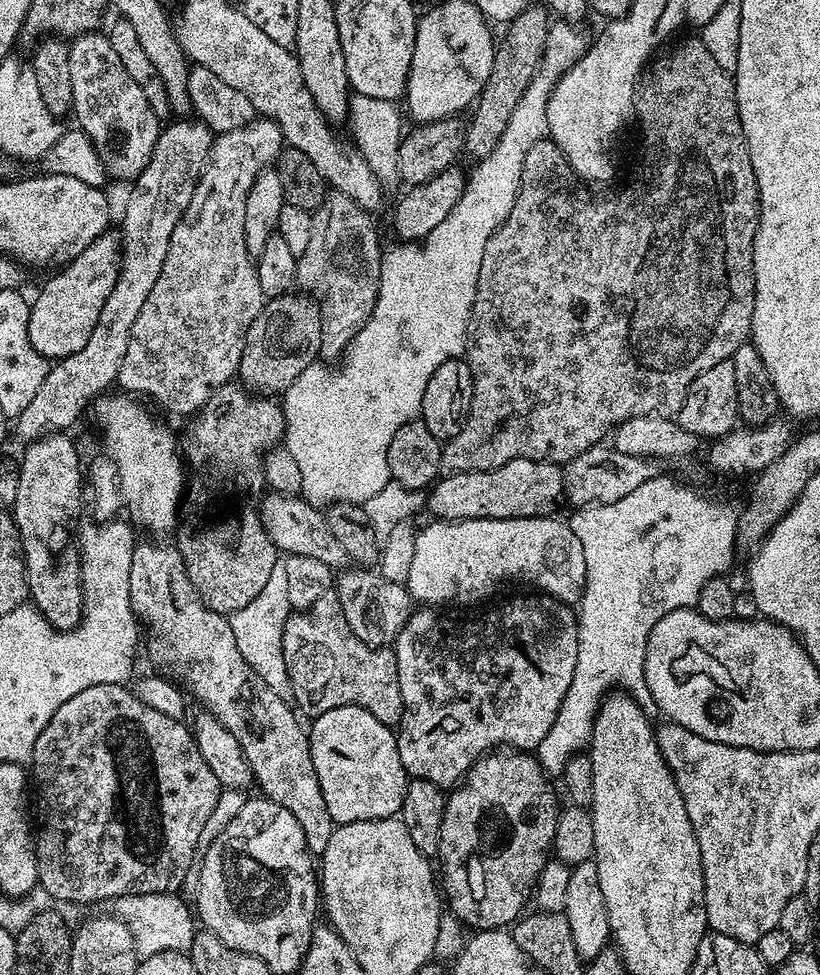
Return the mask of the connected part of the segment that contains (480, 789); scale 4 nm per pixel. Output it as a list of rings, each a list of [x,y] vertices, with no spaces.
[[[493,750],[480,757],[475,764],[472,765],[467,776],[464,777],[459,786],[453,787],[447,793],[444,802],[444,817],[442,818],[442,834],[440,835],[440,851],[438,853],[438,861],[440,860],[440,868],[444,871],[444,880],[442,876],[442,892],[446,897],[446,904],[452,907],[452,912],[464,924],[469,924],[472,930],[487,930],[489,928],[503,929],[505,926],[511,925],[525,911],[524,903],[529,903],[530,897],[533,895],[536,887],[536,879],[538,874],[543,870],[545,864],[550,859],[550,853],[553,851],[554,845],[552,839],[556,833],[556,818],[558,815],[558,807],[556,808],[556,796],[552,792],[548,792],[549,777],[540,766],[539,760],[535,755],[529,754],[524,750]]]

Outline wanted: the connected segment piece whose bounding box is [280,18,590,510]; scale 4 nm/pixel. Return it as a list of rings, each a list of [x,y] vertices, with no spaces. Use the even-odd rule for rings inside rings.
[[[556,18],[549,23],[548,41],[546,42],[546,50],[544,51],[544,57],[540,63],[539,70],[534,74],[530,86],[526,88],[526,94],[522,94],[522,102],[518,102],[518,106],[514,108],[514,114],[510,114],[510,122],[506,124],[506,131],[502,134],[502,138],[498,140],[498,146],[494,146],[494,150],[477,163],[480,165],[473,170],[472,176],[470,172],[466,183],[463,185],[462,191],[457,195],[453,203],[450,214],[446,214],[446,218],[442,218],[442,222],[438,222],[438,226],[434,226],[434,230],[430,230],[430,234],[426,234],[423,240],[419,242],[400,242],[397,243],[397,248],[392,248],[389,252],[387,249],[387,251],[383,253],[380,262],[378,298],[374,302],[374,310],[370,314],[370,318],[362,326],[362,330],[358,330],[358,334],[354,334],[354,338],[348,343],[348,349],[344,351],[342,359],[334,365],[322,360],[317,360],[315,363],[308,366],[282,394],[280,405],[284,414],[285,433],[282,437],[284,447],[292,454],[299,467],[302,479],[300,492],[303,499],[308,501],[308,504],[321,510],[327,508],[331,504],[337,504],[338,501],[350,501],[352,504],[364,504],[370,497],[380,492],[386,483],[392,480],[389,474],[390,441],[394,434],[396,434],[406,422],[410,422],[419,417],[420,407],[422,406],[422,394],[426,394],[426,382],[430,382],[430,374],[434,374],[434,370],[438,370],[438,366],[442,366],[442,362],[446,362],[447,360],[459,360],[465,355],[466,345],[468,343],[470,317],[472,314],[472,307],[474,306],[474,294],[478,286],[478,270],[482,270],[482,254],[486,250],[486,242],[489,236],[495,234],[500,223],[508,217],[510,210],[514,207],[514,198],[518,194],[520,179],[522,178],[522,162],[526,162],[526,154],[530,154],[530,146],[534,146],[534,142],[545,139],[548,131],[550,101],[555,93],[556,83],[560,81],[561,76],[566,74],[566,70],[570,70],[584,57],[584,51],[588,48],[589,43],[589,37],[584,37],[584,32],[580,29],[580,26],[577,26],[571,20]]]

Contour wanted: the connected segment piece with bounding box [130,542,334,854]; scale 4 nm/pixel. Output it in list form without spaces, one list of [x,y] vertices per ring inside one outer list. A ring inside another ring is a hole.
[[[168,542],[164,550],[160,552],[156,544],[137,543],[134,562],[130,562],[130,598],[134,601],[132,613],[137,621],[144,623],[145,620],[150,631],[160,632],[160,644],[170,662],[169,670],[176,671],[188,683],[187,691],[193,697],[200,696],[207,711],[223,721],[224,726],[234,734],[239,746],[247,753],[253,781],[257,785],[264,784],[263,795],[278,802],[278,806],[286,806],[286,810],[298,818],[298,826],[302,826],[309,852],[324,853],[334,825],[330,810],[326,810],[326,798],[322,798],[322,786],[318,786],[318,774],[314,774],[305,725],[303,728],[296,721],[295,711],[288,712],[289,701],[278,698],[278,694],[274,694],[274,690],[270,690],[270,686],[266,686],[266,682],[262,682],[262,678],[246,666],[246,658],[238,654],[238,642],[232,640],[232,631],[225,617],[206,607],[198,590],[193,589],[194,582],[190,582],[190,574],[185,573],[186,562],[182,562],[182,554],[176,551],[175,543]]]

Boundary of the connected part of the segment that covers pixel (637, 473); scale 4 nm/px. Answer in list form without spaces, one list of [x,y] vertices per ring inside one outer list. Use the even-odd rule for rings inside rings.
[[[597,446],[578,454],[578,458],[568,461],[563,469],[564,496],[572,506],[613,504],[618,502],[618,498],[626,498],[626,494],[638,490],[642,482],[650,482],[654,477],[661,475],[662,468],[659,466],[661,467],[650,456],[622,454],[611,446]]]

